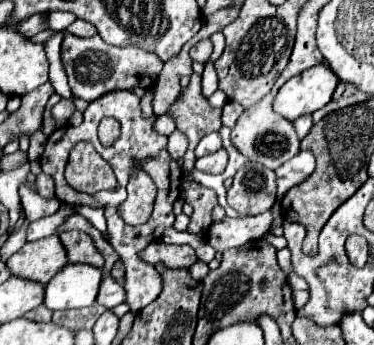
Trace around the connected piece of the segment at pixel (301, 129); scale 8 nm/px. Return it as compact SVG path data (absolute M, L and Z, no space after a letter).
M305 115L305 117L299 117L297 121L293 121L293 127L295 127L299 139L303 139L303 137L309 133L311 125L313 125L313 123L311 123L311 115Z

